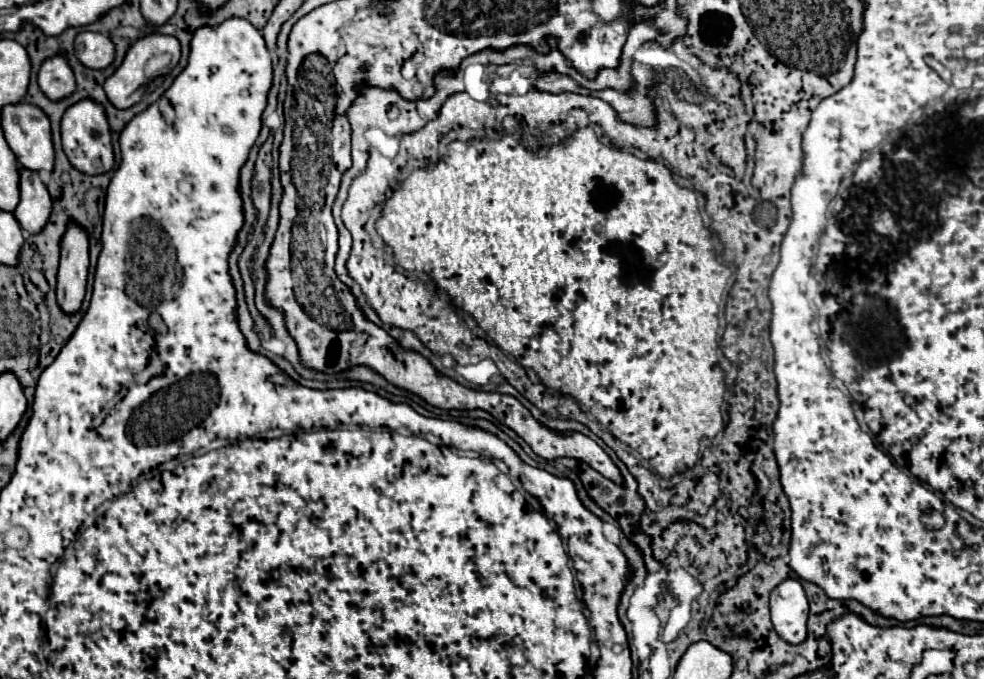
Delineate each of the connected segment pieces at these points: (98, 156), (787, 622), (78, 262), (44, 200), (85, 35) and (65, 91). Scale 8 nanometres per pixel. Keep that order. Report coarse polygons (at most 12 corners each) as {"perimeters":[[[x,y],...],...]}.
{"perimeters":[[[81,99],[61,121],[71,165],[97,175],[113,167],[101,103]],[[797,579],[771,591],[775,631],[807,637],[809,603]],[[69,223],[61,239],[57,301],[75,313],[85,297],[89,231]],[[19,169],[15,219],[39,233],[51,197],[37,171]],[[83,31],[75,55],[85,67],[105,69],[115,57],[107,35]],[[59,55],[41,63],[37,83],[53,101],[75,91],[73,71]]]}

